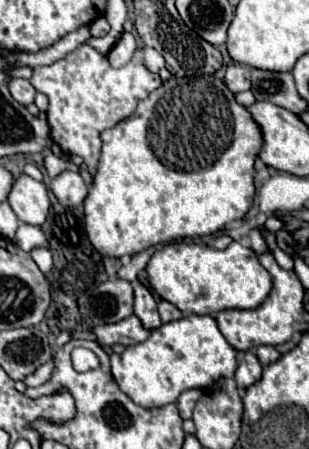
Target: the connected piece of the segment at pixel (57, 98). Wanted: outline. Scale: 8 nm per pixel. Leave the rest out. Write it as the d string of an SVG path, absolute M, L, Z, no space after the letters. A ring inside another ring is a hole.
M86 44L78 46L74 52L52 66L34 68L30 82L50 100L46 116L54 142L62 148L64 154L82 156L90 174L96 172L100 160L100 132L132 116L138 102L162 84L160 76L144 66L142 50L136 50L134 58L126 66L112 68L106 56Z

